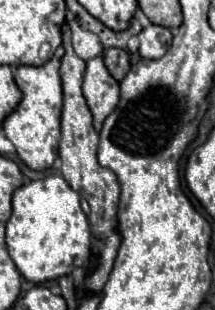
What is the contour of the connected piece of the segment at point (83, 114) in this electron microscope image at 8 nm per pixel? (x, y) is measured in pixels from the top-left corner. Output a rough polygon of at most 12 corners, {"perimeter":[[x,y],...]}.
{"perimeter":[[61,26],[61,174],[91,206],[99,292],[119,250],[119,182],[99,166],[99,134],[81,92],[85,62]]}

